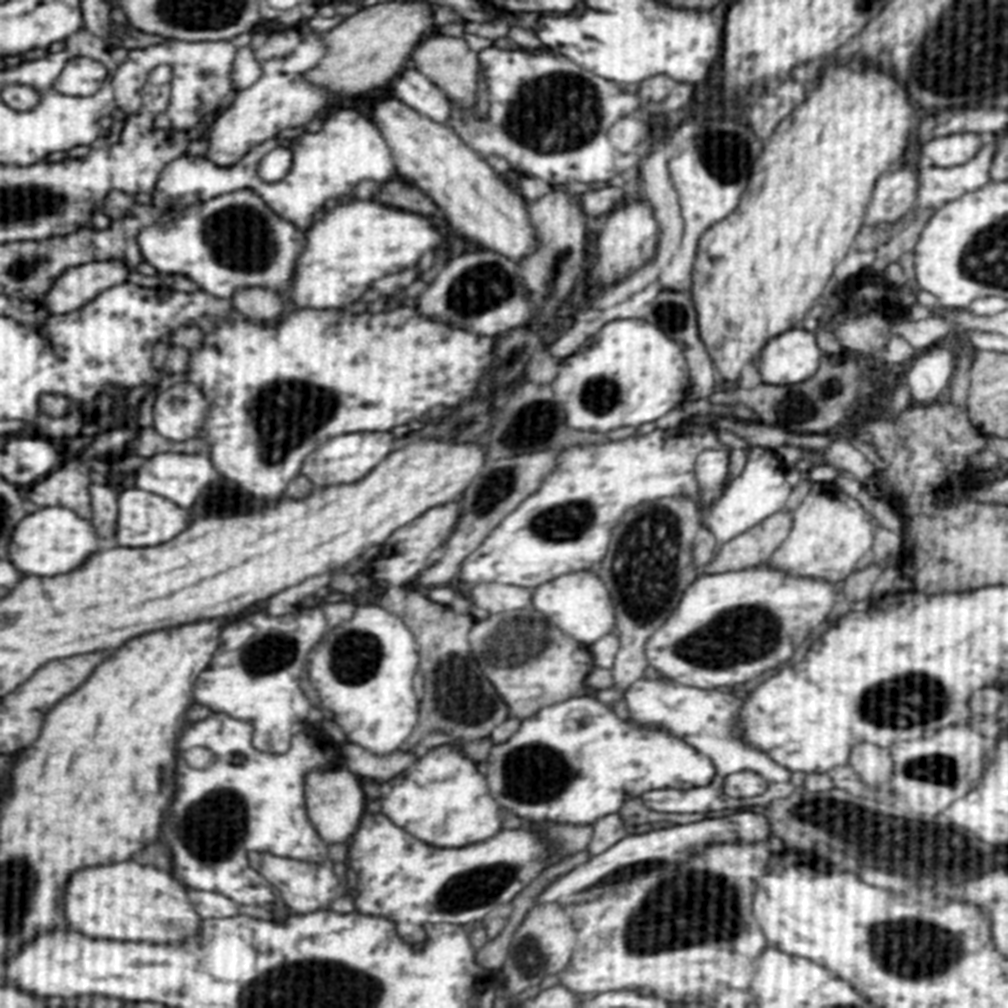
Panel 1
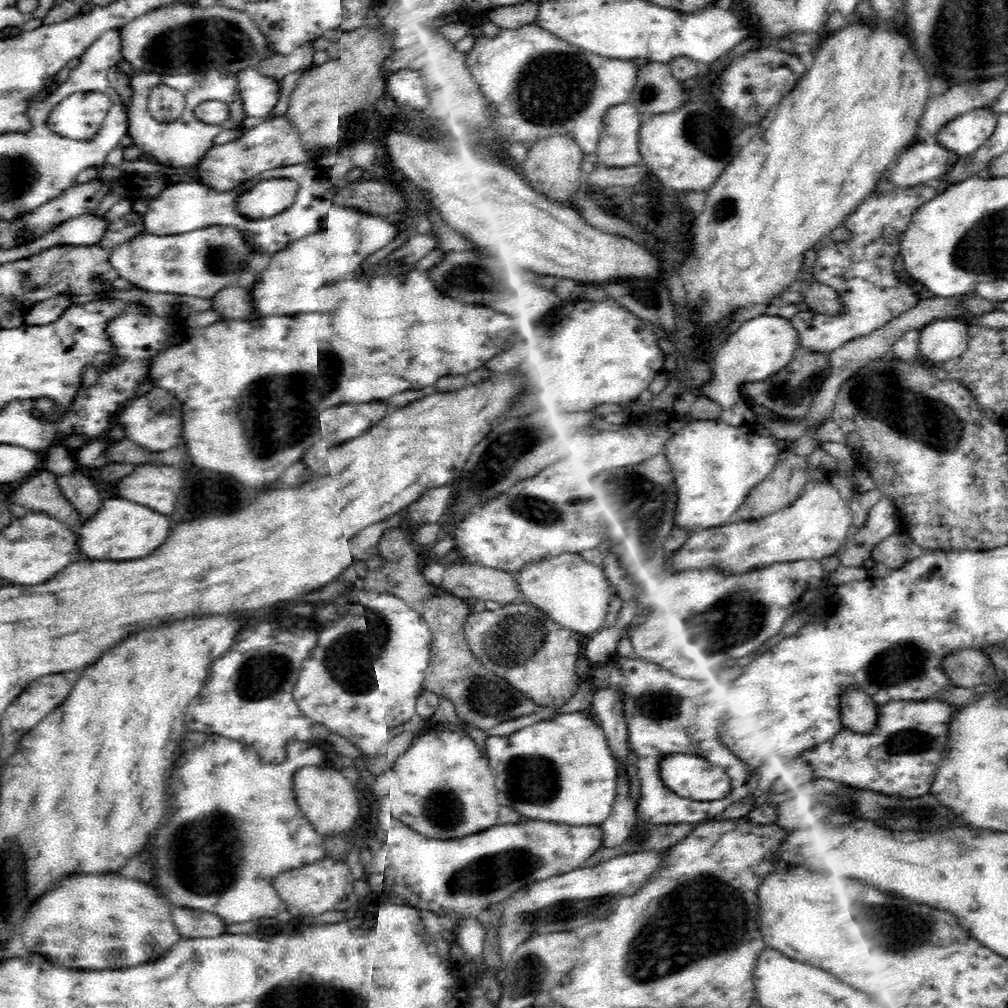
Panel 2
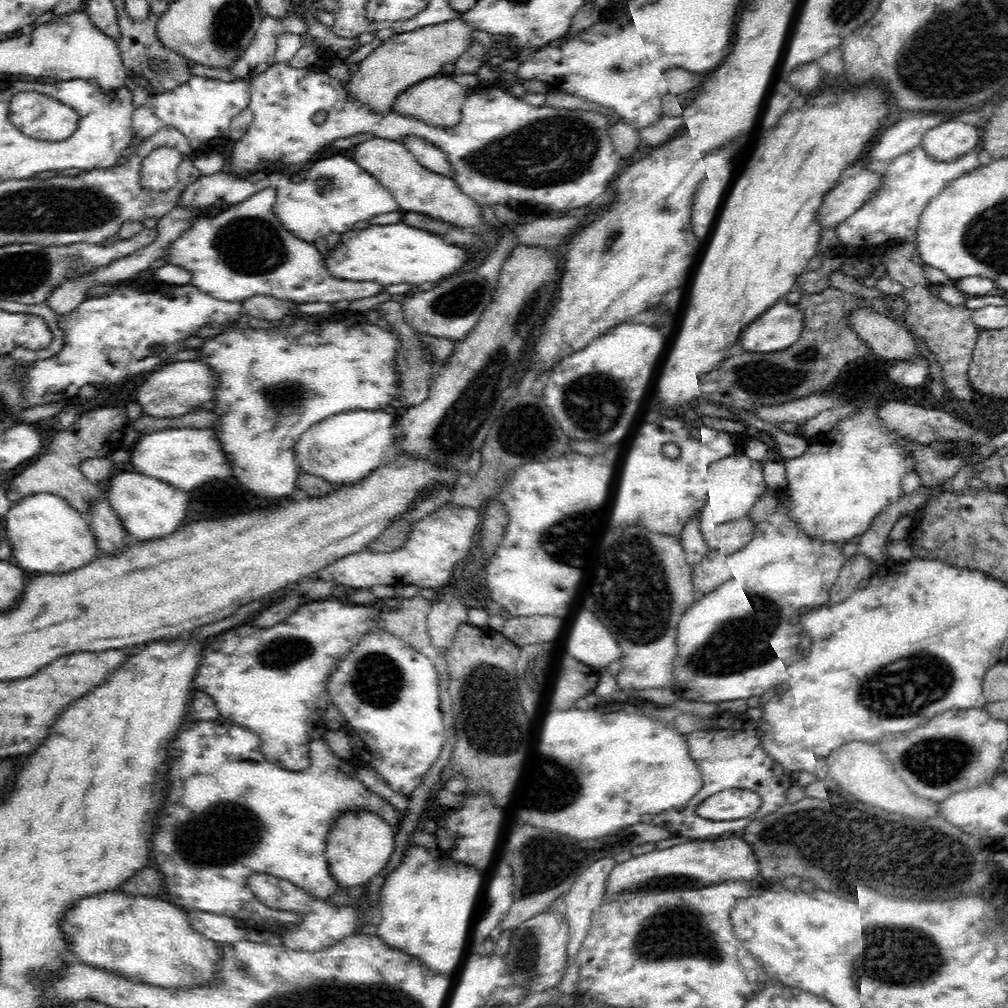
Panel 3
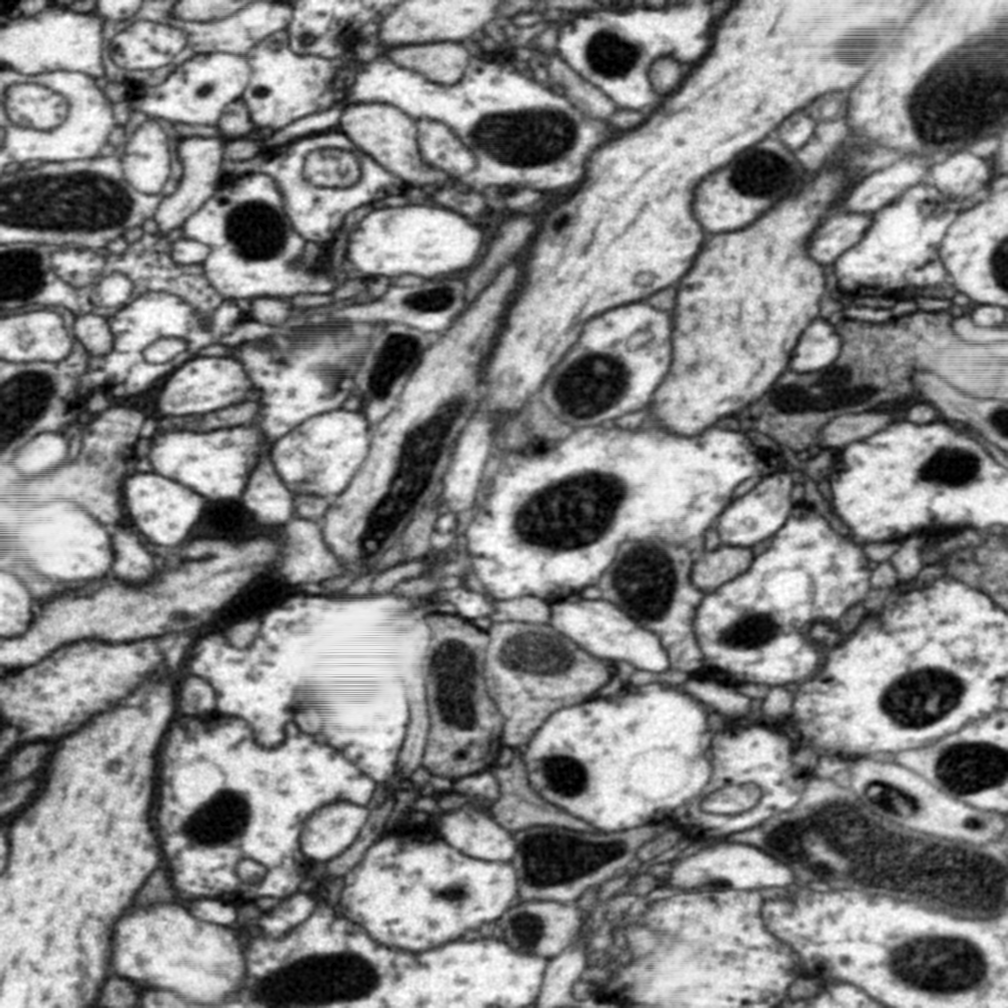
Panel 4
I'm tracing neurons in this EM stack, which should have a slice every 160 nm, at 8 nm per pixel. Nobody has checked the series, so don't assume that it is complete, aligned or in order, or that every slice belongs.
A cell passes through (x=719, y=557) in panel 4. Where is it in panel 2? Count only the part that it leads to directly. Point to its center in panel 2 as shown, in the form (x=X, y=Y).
(x=782, y=487)

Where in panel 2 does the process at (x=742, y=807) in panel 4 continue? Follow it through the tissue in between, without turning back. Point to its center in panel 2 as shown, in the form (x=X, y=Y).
(x=887, y=635)

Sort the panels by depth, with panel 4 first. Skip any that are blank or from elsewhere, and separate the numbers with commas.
4, 3, 1, 2

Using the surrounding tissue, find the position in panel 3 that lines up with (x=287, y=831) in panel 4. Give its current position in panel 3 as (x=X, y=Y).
(x=309, y=858)

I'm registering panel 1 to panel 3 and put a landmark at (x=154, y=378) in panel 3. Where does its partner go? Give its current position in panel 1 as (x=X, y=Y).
(x=175, y=396)

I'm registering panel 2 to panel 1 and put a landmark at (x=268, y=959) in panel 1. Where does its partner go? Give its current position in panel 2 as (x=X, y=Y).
(x=265, y=974)

